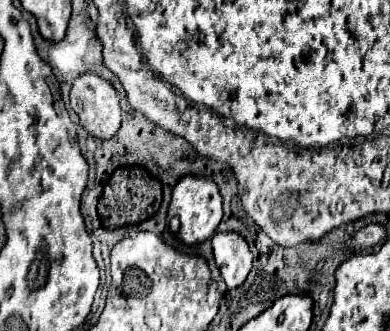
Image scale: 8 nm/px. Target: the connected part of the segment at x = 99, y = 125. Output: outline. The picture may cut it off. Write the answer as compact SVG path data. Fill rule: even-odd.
M94 73L74 79L70 105L78 113L82 127L100 139L110 139L120 127L120 103L116 89Z

